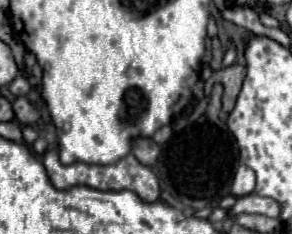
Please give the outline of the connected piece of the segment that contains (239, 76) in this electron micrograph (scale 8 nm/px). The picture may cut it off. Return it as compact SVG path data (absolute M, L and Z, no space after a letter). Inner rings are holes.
M234 63L230 67L224 67L220 69L218 73L214 73L216 81L220 81L224 85L224 95L222 95L222 109L226 113L232 111L234 103L236 103L236 97L242 89L242 81L244 81L244 75L246 75L246 67L240 65L240 63Z

